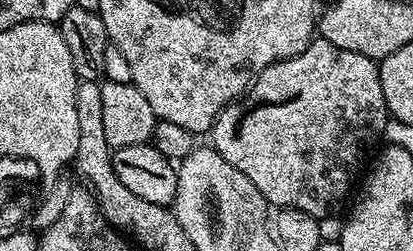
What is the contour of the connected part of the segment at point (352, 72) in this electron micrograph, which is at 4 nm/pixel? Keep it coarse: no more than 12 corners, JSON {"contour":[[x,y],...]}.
{"contour":[[317,37],[216,118],[269,207],[337,213],[390,120],[377,59]]}

